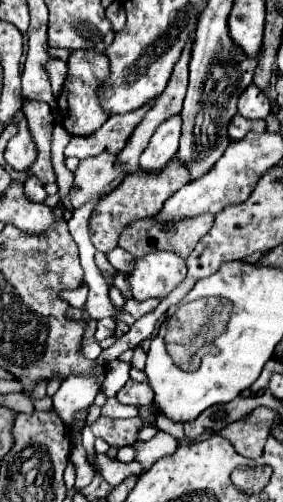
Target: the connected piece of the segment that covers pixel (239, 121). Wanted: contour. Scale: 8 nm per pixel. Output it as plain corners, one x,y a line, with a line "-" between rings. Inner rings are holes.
237,113
237,117
233,117
233,119
231,119
231,125
229,125
229,137
231,137
233,141
239,141
239,139
245,137
249,131
263,133
265,129
267,129
267,123
265,123
263,119
259,119
259,121
247,121
245,117
239,117
239,113

